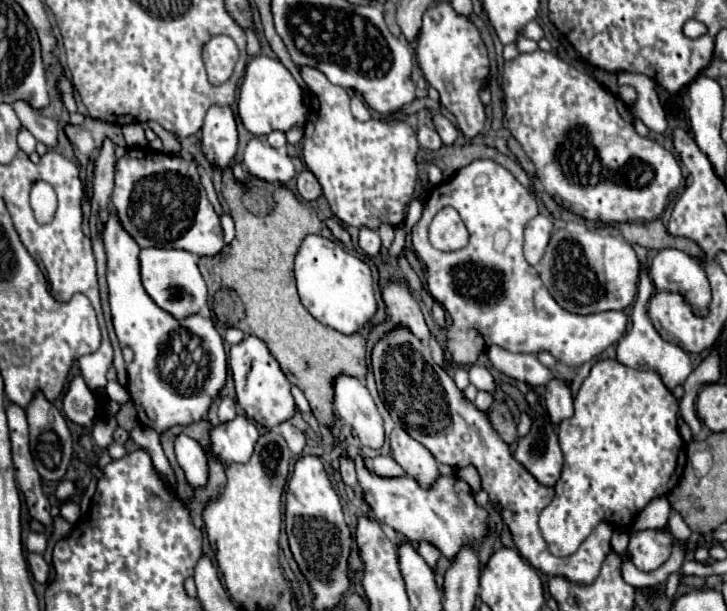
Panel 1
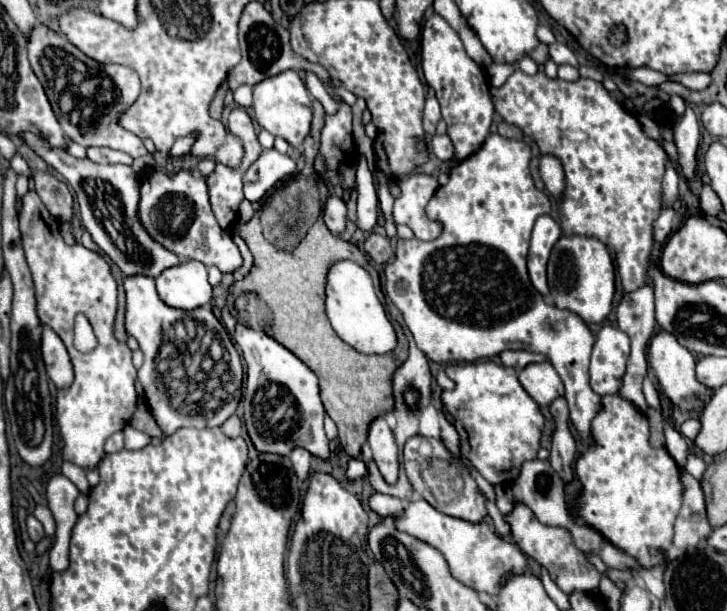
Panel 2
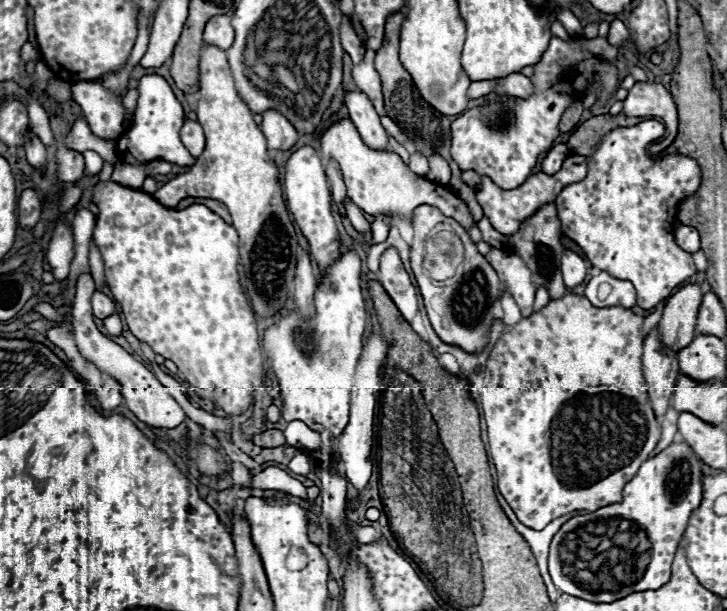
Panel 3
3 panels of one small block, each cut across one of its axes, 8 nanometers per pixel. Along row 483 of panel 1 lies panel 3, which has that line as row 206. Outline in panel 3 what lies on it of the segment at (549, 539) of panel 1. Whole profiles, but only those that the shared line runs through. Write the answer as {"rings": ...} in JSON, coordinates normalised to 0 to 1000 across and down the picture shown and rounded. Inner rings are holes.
{"rings":[[[886,196],[875,206],[856,206],[839,213],[825,226],[817,252],[806,255],[809,262],[806,291],[801,298],[776,304],[776,311],[765,324],[768,354],[773,360],[773,380],[801,406],[814,435],[839,445],[845,455],[869,462],[878,484],[875,494],[886,507],[900,504],[908,491],[919,488],[927,471],[944,465],[957,448],[952,416],[930,403],[927,363],[933,357],[933,334],[963,308],[966,285],[960,265],[949,255],[941,252],[897,255],[891,249],[891,239],[911,219],[913,206],[902,196]]]}

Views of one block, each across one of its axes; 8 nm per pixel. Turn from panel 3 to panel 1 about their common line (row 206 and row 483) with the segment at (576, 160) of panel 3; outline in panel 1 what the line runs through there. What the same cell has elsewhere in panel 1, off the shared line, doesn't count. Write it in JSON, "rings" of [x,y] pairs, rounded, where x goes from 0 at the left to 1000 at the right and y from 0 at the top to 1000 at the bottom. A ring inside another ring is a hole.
{"rings":[[[547,537],[514,566],[512,599],[523,651],[545,697],[556,700],[569,720],[583,727],[602,756],[630,766],[644,759],[655,763],[657,776],[663,779],[663,802],[669,802],[674,822],[688,831],[688,845],[702,864],[707,890],[724,920],[751,943],[776,943],[790,956],[814,956],[814,949],[820,949],[831,913],[842,900],[842,861],[825,854],[817,864],[814,881],[806,881],[790,907],[779,913],[759,910],[743,874],[740,845],[759,822],[762,799],[746,795],[721,769],[718,759],[707,753],[699,727],[693,727],[693,720],[677,707],[671,678],[660,674],[635,648],[616,609],[597,596],[589,566],[583,566],[558,537]]]}

